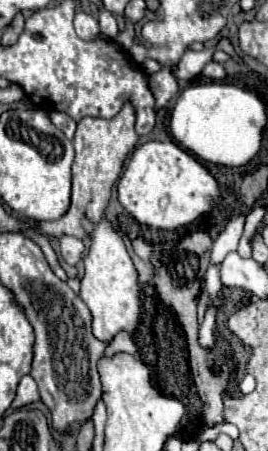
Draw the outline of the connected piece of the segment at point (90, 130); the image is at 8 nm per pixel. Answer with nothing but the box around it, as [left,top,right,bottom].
[39,101,139,239]

